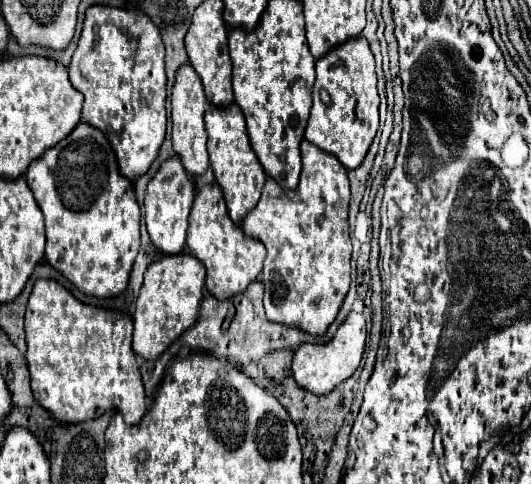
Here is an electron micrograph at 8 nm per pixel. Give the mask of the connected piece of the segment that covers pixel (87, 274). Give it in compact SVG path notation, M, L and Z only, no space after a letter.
M79 123L65 139L47 149L43 157L35 159L25 179L35 195L37 205L45 215L45 259L51 267L61 271L79 291L95 297L115 297L129 281L133 261L139 253L139 219L141 211L133 191L133 181L119 175L115 151L111 151L109 139L95 127Z

